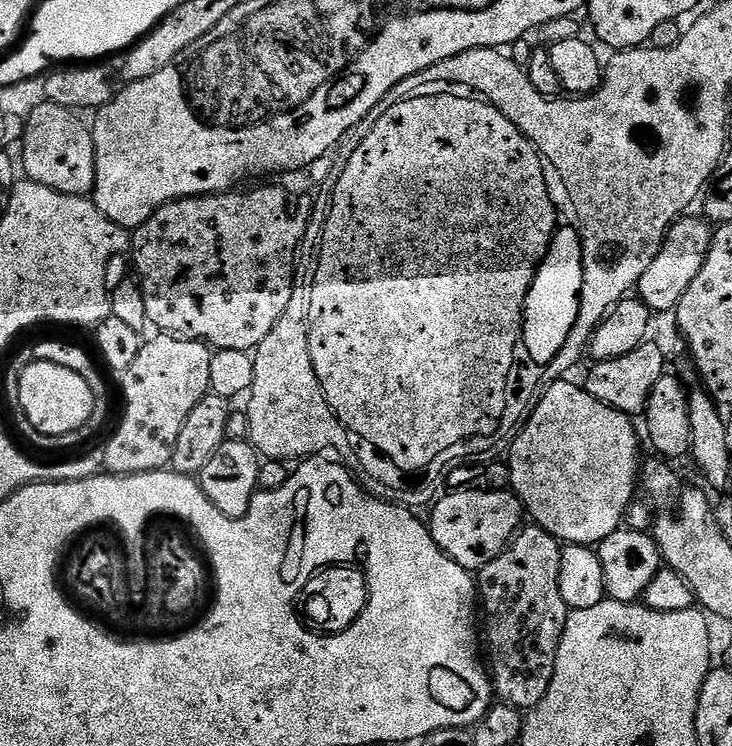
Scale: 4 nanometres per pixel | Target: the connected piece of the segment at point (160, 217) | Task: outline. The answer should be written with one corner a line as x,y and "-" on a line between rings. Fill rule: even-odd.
252,188
249,192
233,190
217,192
214,196
186,196
162,206
130,236
130,257
136,263
135,275
142,294
146,298
146,318
151,327
170,336
185,336
187,340
202,340
213,349
242,350
251,353
274,330
274,322
282,318
283,310
289,305
292,288
295,286
297,252
304,237
305,225
288,213
288,196
280,188

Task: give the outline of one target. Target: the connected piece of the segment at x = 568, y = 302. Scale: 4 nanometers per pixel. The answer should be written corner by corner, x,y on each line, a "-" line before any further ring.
561,225
552,236
547,253
536,268
534,282
528,288
524,303
522,348
527,352
527,359
541,365
549,364
562,350
577,321
582,288
582,248
579,229
570,226

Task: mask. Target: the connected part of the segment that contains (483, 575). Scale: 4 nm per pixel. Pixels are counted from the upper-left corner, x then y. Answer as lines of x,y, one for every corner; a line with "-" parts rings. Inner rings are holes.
524,526
508,541
507,548
478,573
478,604
482,609
482,620
484,616
482,640
484,636
484,644
488,647
486,668
490,673
492,690
499,703
517,710
536,708
538,702
546,698
546,690
550,690
558,646
570,611
558,590
561,551
561,541
554,539
546,530

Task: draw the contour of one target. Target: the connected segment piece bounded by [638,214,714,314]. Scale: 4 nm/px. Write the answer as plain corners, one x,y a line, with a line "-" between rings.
685,214
674,221
668,233
664,235
664,241
654,262
650,262
650,266
646,266
646,274
642,274
638,285
638,299
646,305
649,313
671,313
682,298
682,294
686,294
690,282
698,278
698,270
702,270
706,262
714,232
709,221
699,215
692,215

